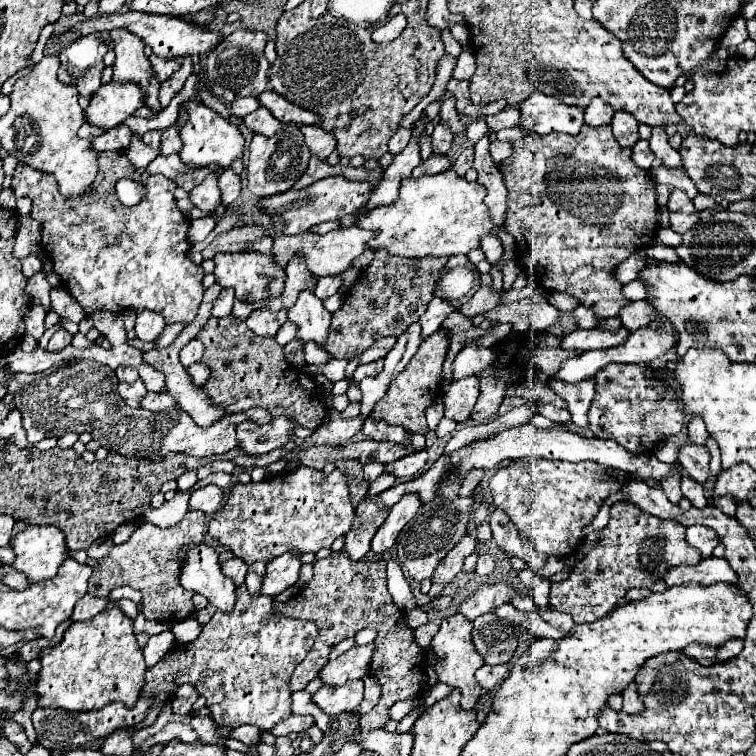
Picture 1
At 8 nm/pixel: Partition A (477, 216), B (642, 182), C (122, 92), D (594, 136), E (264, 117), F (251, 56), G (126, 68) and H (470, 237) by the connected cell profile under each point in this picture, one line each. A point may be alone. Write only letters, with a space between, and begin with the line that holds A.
A H
B D
C
E
F
G

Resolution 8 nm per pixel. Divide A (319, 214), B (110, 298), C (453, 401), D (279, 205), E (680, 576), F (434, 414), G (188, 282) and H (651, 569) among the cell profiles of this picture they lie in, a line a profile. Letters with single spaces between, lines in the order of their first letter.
A D
B G
C
E
F
H

